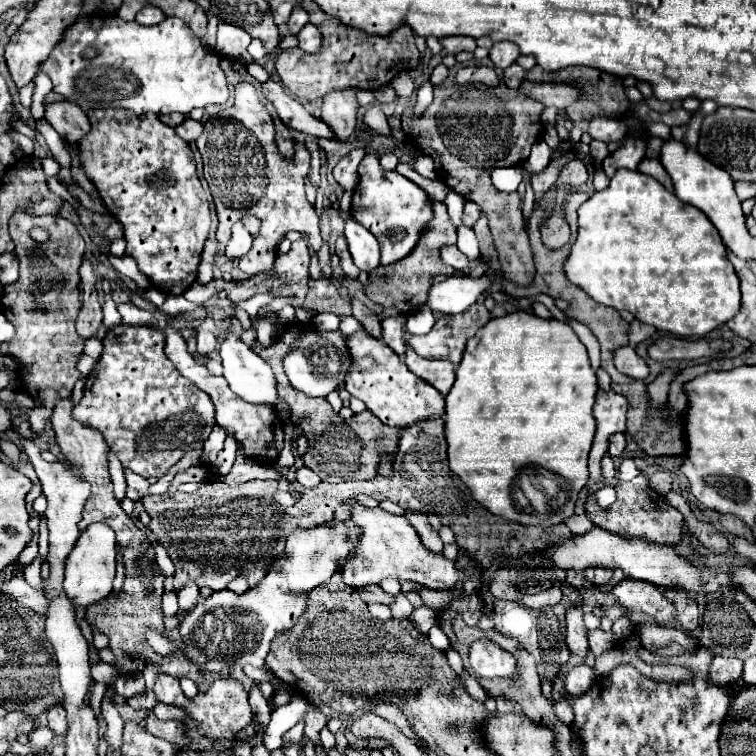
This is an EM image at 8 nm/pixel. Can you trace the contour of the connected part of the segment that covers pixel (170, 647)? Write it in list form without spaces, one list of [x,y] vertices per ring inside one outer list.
[[[153,630],[147,632],[147,642],[155,648],[157,654],[171,654],[171,652],[177,648],[165,634],[157,634],[157,632],[153,632]]]

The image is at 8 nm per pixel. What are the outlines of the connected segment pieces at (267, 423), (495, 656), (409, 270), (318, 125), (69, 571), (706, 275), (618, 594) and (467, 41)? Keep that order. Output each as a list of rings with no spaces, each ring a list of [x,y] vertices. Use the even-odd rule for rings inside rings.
[[[173,326],[167,328],[165,332],[167,332],[167,336],[165,336],[167,358],[175,364],[175,368],[185,378],[195,382],[203,392],[207,392],[211,396],[211,400],[215,404],[217,424],[221,428],[225,428],[227,434],[233,434],[245,452],[261,454],[263,460],[277,460],[279,452],[283,450],[283,428],[281,428],[281,422],[279,422],[275,410],[271,410],[269,406],[257,406],[257,404],[249,404],[249,402],[241,400],[235,392],[231,392],[231,388],[223,376],[211,376],[203,364],[197,364],[193,360],[193,356],[187,352],[187,342],[181,338],[181,334]]]
[[[477,640],[469,650],[471,668],[483,678],[515,678],[517,660],[491,640]]]
[[[433,202],[432,208],[433,219],[431,224],[427,224],[427,228],[423,230],[423,236],[419,236],[419,244],[415,244],[413,252],[409,256],[405,256],[403,260],[391,264],[391,266],[379,266],[373,272],[369,272],[369,286],[365,288],[365,292],[379,306],[395,308],[401,314],[411,314],[415,310],[415,306],[425,304],[427,288],[437,274],[453,274],[455,272],[455,268],[443,264],[441,258],[439,258],[439,248],[441,246],[457,242],[455,228],[451,224],[447,208],[443,203]]]
[[[273,80],[265,82],[263,84],[263,94],[267,96],[267,100],[277,108],[277,116],[281,118],[281,122],[293,130],[299,130],[299,132],[305,132],[309,136],[319,136],[319,138],[329,138],[333,140],[335,134],[331,132],[331,128],[311,116],[301,102],[297,102],[291,94],[285,92],[285,88]]]
[[[91,524],[87,530],[81,532],[79,540],[73,546],[73,552],[65,560],[65,580],[63,590],[67,598],[71,598],[73,608],[87,608],[113,590],[113,578],[115,578],[115,556],[117,556],[117,544],[115,544],[115,532],[107,524]]]
[[[619,170],[611,178],[611,184],[605,190],[593,194],[587,202],[583,202],[579,206],[579,236],[571,248],[571,256],[565,262],[565,274],[573,284],[583,288],[593,300],[597,300],[601,304],[609,304],[617,310],[629,310],[637,320],[651,324],[657,330],[667,330],[677,336],[705,336],[713,328],[731,320],[731,316],[735,316],[735,312],[739,312],[739,300],[741,300],[739,278],[737,278],[731,262],[727,260],[727,252],[725,252],[725,246],[723,246],[723,240],[721,240],[717,228],[707,220],[707,216],[703,216],[703,212],[699,212],[699,208],[683,204],[673,192],[663,188],[663,184],[659,184],[655,178],[641,174],[641,172],[633,172],[633,170]]]
[[[623,578],[611,588],[617,604],[627,610],[639,610],[653,616],[657,624],[667,624],[673,620],[673,606],[665,594],[651,582]]]
[[[445,36],[445,38],[439,38],[439,42],[449,54],[457,54],[463,50],[473,52],[477,48],[475,38],[471,38],[471,36]]]

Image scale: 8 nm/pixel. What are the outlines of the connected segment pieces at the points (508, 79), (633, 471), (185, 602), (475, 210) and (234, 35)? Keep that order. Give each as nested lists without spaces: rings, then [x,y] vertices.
[[[511,64],[507,70],[505,70],[505,84],[509,88],[519,88],[521,80],[525,78],[525,70],[519,66],[519,64]]]
[[[625,458],[625,460],[621,462],[621,466],[619,466],[617,478],[619,478],[619,480],[631,480],[631,478],[635,478],[637,474],[639,474],[639,470],[637,470],[637,466],[635,466],[635,458]]]
[[[187,582],[187,584],[181,588],[181,592],[177,594],[177,598],[179,598],[181,610],[193,608],[193,606],[199,602],[199,588],[197,588],[197,584],[195,584],[195,582]]]
[[[467,202],[463,208],[463,222],[467,226],[473,226],[477,218],[479,218],[479,206],[475,202]]]
[[[219,22],[215,50],[221,56],[225,56],[225,58],[239,58],[247,50],[249,44],[251,44],[251,36],[247,32],[243,32],[243,28]]]

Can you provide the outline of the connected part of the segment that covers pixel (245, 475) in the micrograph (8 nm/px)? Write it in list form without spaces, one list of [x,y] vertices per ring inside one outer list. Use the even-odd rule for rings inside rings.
[[[237,456],[231,472],[225,476],[227,484],[241,484],[241,482],[249,482],[249,480],[278,480],[281,478],[279,472],[275,468],[267,468],[263,462],[259,460],[249,460],[245,456]]]

